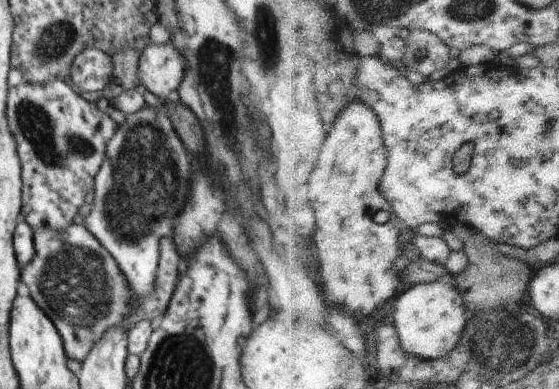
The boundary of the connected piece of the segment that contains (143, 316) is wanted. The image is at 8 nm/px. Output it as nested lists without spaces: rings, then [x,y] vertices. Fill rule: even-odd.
[[[79,221],[70,225],[66,230],[57,231],[48,227],[33,229],[35,255],[32,260],[22,268],[22,280],[28,286],[30,296],[34,302],[50,317],[54,326],[58,329],[63,340],[63,347],[68,358],[82,362],[91,351],[91,348],[102,338],[102,335],[115,325],[125,324],[132,328],[137,322],[156,320],[166,314],[170,298],[176,288],[178,280],[178,264],[180,258],[176,254],[176,248],[172,240],[168,240],[168,248],[162,250],[160,268],[156,272],[156,284],[154,292],[145,296],[143,301],[129,305],[131,298],[130,285],[126,275],[119,269],[116,259],[100,244],[100,241]]]

